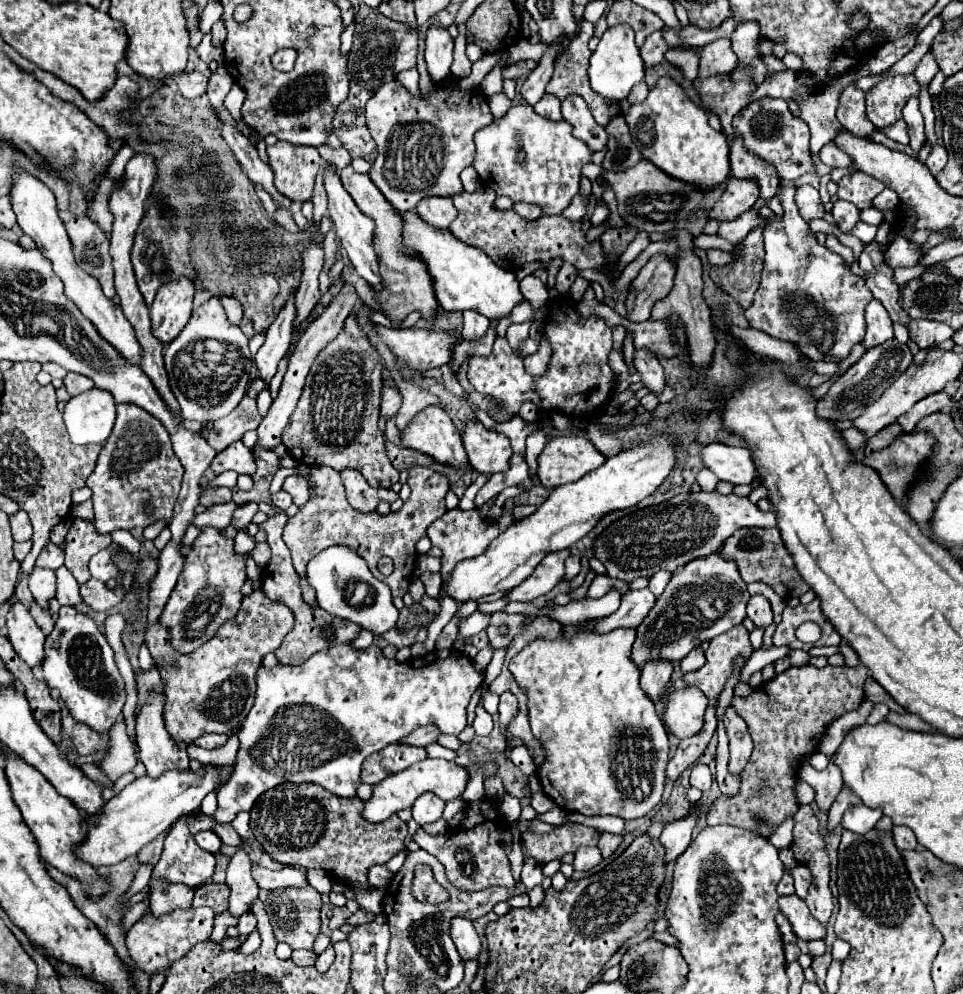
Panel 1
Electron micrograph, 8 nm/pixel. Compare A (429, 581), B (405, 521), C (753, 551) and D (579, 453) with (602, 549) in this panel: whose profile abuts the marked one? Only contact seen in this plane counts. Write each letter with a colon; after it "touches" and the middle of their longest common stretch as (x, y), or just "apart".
A: apart
B: apart
C: touches (746, 527)
D: apart

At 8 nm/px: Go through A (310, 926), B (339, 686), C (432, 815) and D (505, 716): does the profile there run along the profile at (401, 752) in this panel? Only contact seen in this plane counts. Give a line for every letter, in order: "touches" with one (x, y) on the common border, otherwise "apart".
A: apart
B: touches (370, 755)
C: apart
D: apart

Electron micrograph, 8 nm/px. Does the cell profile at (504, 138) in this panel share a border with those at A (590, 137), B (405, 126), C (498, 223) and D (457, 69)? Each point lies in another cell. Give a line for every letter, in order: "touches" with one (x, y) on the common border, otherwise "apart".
A: touches (576, 137)
B: touches (473, 139)
C: touches (490, 188)
D: apart

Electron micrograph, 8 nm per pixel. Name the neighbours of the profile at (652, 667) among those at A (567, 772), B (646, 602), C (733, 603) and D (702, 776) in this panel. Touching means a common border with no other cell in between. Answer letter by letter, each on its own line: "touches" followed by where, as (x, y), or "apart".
A: touches (647, 692)
B: apart
C: touches (658, 657)
D: apart

